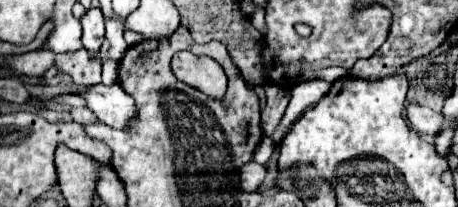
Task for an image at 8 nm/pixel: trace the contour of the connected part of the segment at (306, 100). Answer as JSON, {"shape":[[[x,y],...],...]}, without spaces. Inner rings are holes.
{"shape":[[[314,78],[314,80],[308,80],[306,84],[298,84],[292,88],[292,96],[290,96],[290,104],[278,124],[278,128],[274,130],[274,134],[270,136],[274,146],[278,146],[282,142],[282,138],[286,136],[286,132],[290,130],[290,126],[294,124],[294,120],[312,104],[316,104],[326,92],[328,92],[330,84],[320,80],[320,78]]]}

